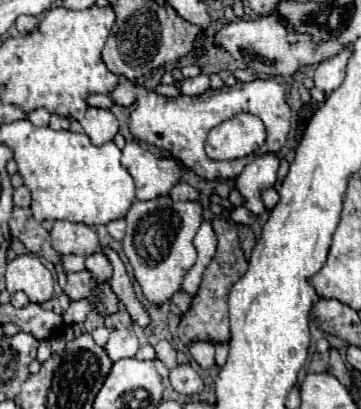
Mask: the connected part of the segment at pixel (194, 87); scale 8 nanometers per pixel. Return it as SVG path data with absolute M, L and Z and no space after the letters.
M199 74L195 78L185 78L181 82L181 92L185 96L199 96L209 88L209 76L207 74Z

